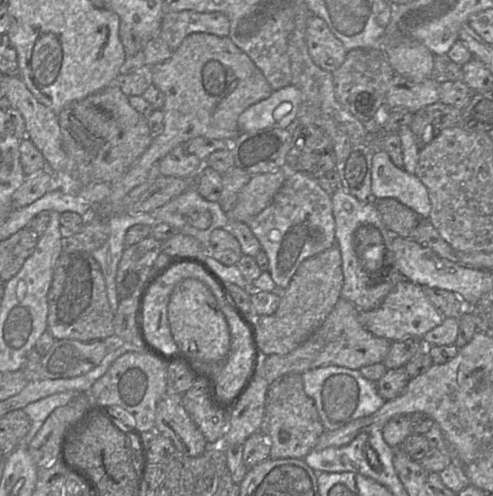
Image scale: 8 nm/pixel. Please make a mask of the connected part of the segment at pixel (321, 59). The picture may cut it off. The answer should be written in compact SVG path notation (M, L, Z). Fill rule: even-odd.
M311 15L307 21L306 44L312 61L319 68L334 72L345 60L344 45L330 31L323 19Z

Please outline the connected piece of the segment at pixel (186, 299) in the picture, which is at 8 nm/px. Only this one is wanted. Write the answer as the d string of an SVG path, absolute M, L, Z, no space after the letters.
M188 278L173 289L167 308L168 321L178 352L196 367L222 363L230 351L230 331L225 316L210 289L197 279Z

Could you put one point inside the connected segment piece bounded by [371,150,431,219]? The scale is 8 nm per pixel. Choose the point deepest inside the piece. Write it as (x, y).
(387, 181)

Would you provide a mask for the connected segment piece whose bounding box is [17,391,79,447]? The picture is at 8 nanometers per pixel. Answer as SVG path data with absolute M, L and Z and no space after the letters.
M77 391L55 393L26 405L23 410L31 420L31 427L17 447L27 447L53 410L66 405L78 393Z

